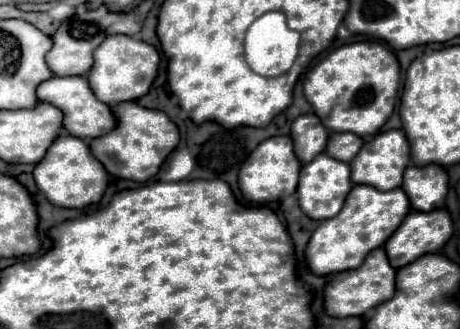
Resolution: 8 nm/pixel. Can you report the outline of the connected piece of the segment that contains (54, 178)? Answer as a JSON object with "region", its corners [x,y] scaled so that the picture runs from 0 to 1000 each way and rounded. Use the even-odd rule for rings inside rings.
{"region":[[[133,410],[107,447],[98,483],[80,495],[72,538],[80,568],[115,623],[146,635],[180,635],[189,623],[215,617],[237,562],[237,526],[228,508],[220,508],[220,495],[211,495],[211,477],[202,477],[193,435],[180,422],[159,422],[159,410]]]}

